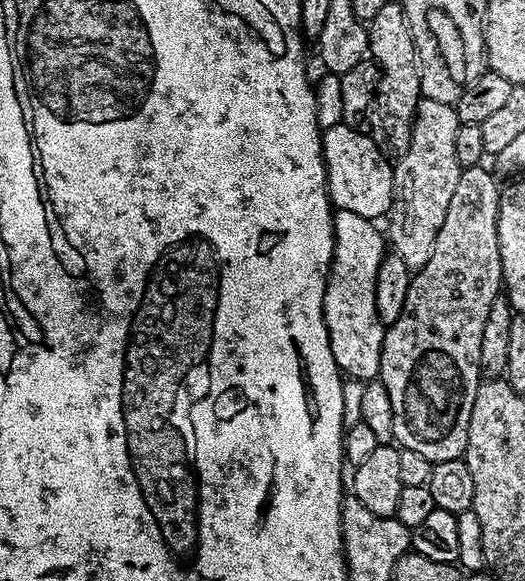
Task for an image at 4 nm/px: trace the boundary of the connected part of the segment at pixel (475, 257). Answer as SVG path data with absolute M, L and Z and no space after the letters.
M481 164L461 169L450 208L446 208L446 220L442 220L438 240L434 240L434 252L430 252L430 260L426 260L423 268L413 273L410 292L406 292L406 304L398 320L394 320L394 324L387 326L384 332L378 380L386 384L386 392L390 392L390 405L394 408L394 439L403 449L419 452L434 464L464 456L470 412L482 381L482 328L486 325L490 304L494 304L502 290L504 273L498 244L502 186L496 183L497 175L486 167Z

